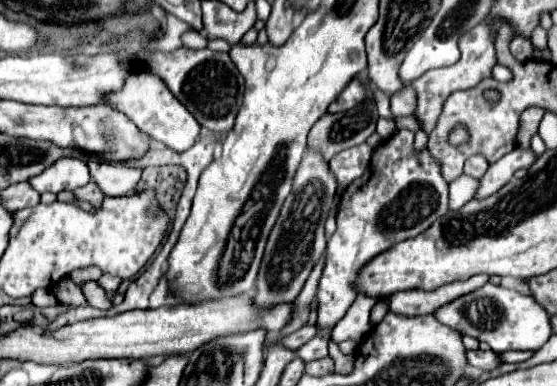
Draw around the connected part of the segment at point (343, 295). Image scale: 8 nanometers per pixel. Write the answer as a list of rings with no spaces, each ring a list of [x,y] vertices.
[[[400,130],[394,138],[382,142],[374,150],[372,164],[364,176],[354,180],[342,194],[336,214],[338,228],[328,240],[326,266],[318,284],[318,332],[312,340],[298,348],[298,356],[306,362],[326,358],[332,329],[358,296],[356,280],[360,270],[380,252],[430,228],[430,224],[434,224],[434,220],[446,212],[448,182],[442,178],[438,162],[428,156],[428,150],[414,152],[414,132]]]

